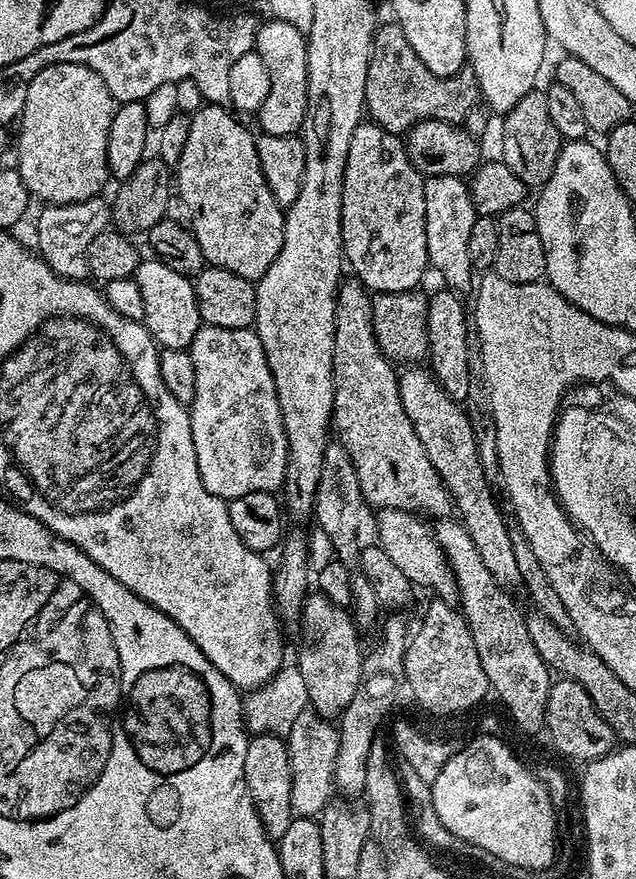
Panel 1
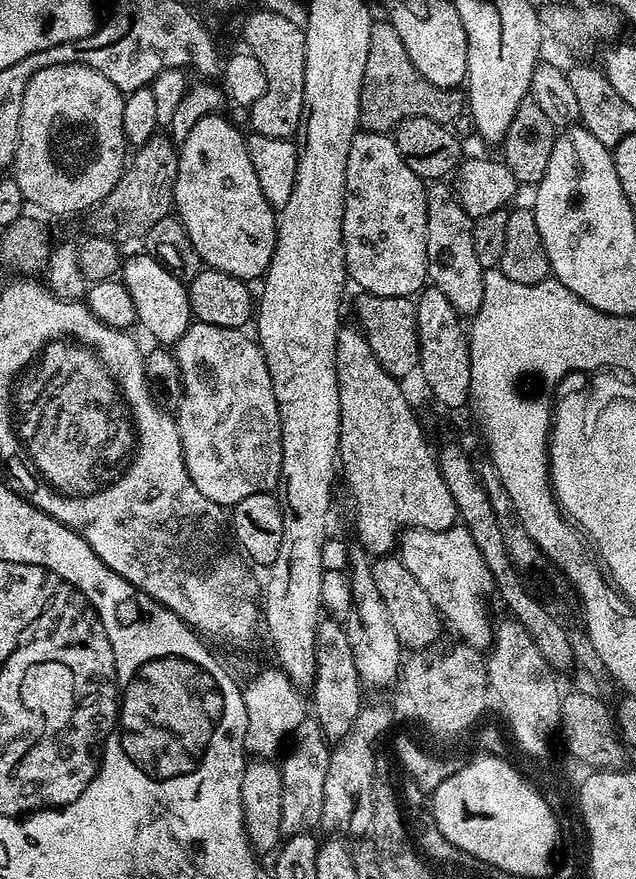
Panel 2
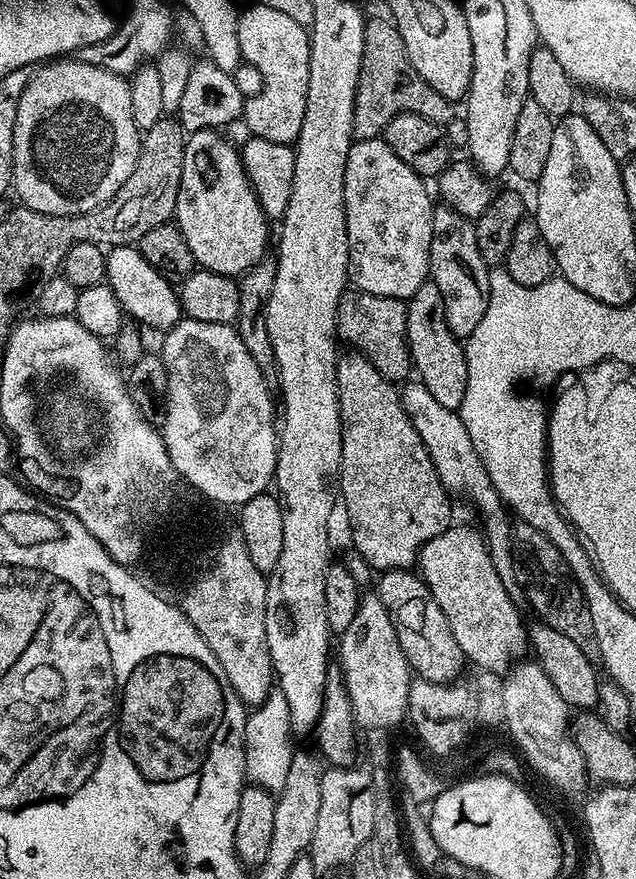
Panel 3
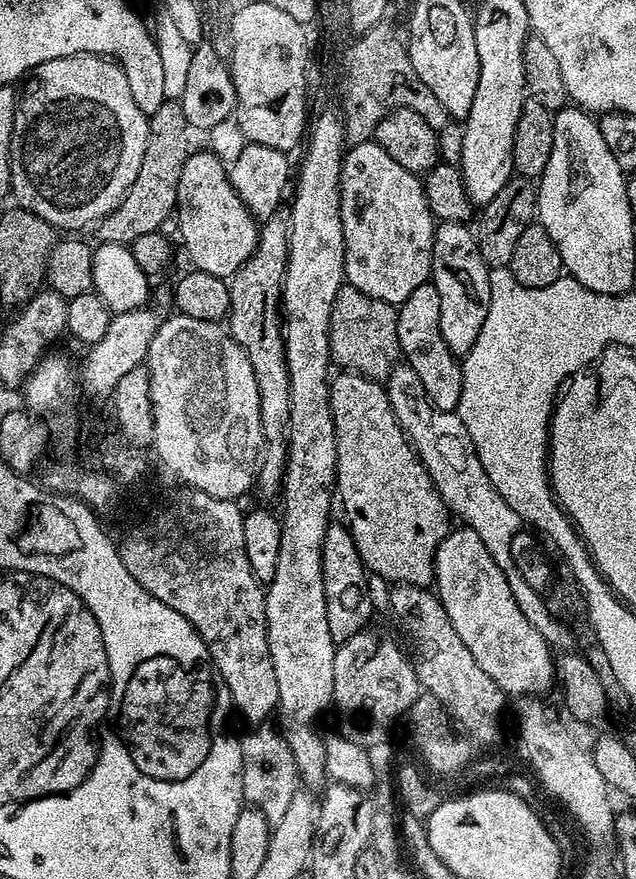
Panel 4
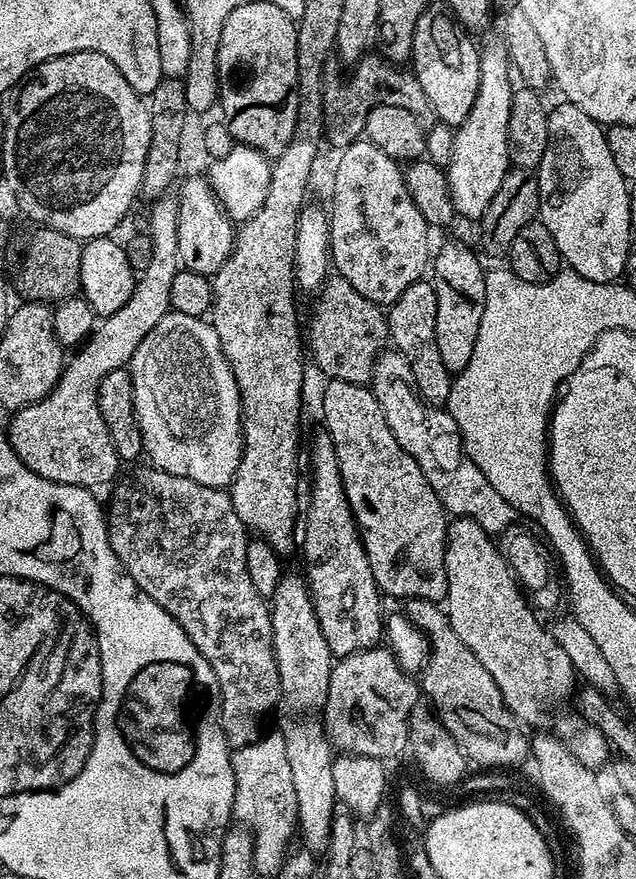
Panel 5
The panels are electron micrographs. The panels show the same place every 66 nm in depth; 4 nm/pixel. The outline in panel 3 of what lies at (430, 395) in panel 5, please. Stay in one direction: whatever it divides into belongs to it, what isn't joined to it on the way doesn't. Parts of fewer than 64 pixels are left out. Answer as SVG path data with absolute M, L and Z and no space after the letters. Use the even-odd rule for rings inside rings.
M431 282L418 286L418 290L406 301L406 338L408 339L409 354L412 357L412 368L419 383L434 394L434 399L447 408L459 410L462 398L466 398L466 358L461 337L450 330L444 313L442 290Z

